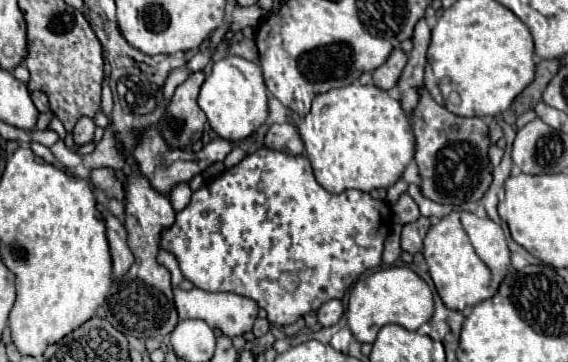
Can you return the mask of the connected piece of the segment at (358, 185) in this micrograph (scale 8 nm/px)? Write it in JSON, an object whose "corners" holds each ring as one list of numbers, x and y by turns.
{"corners":[[352,83,316,95,312,101,312,111,306,115,298,131,306,145,306,155,312,163,316,181,330,193,342,193,346,189,360,191,372,191,378,187,388,189,402,177,406,165,414,157,414,133,404,109,384,89,376,89,376,85]]}

